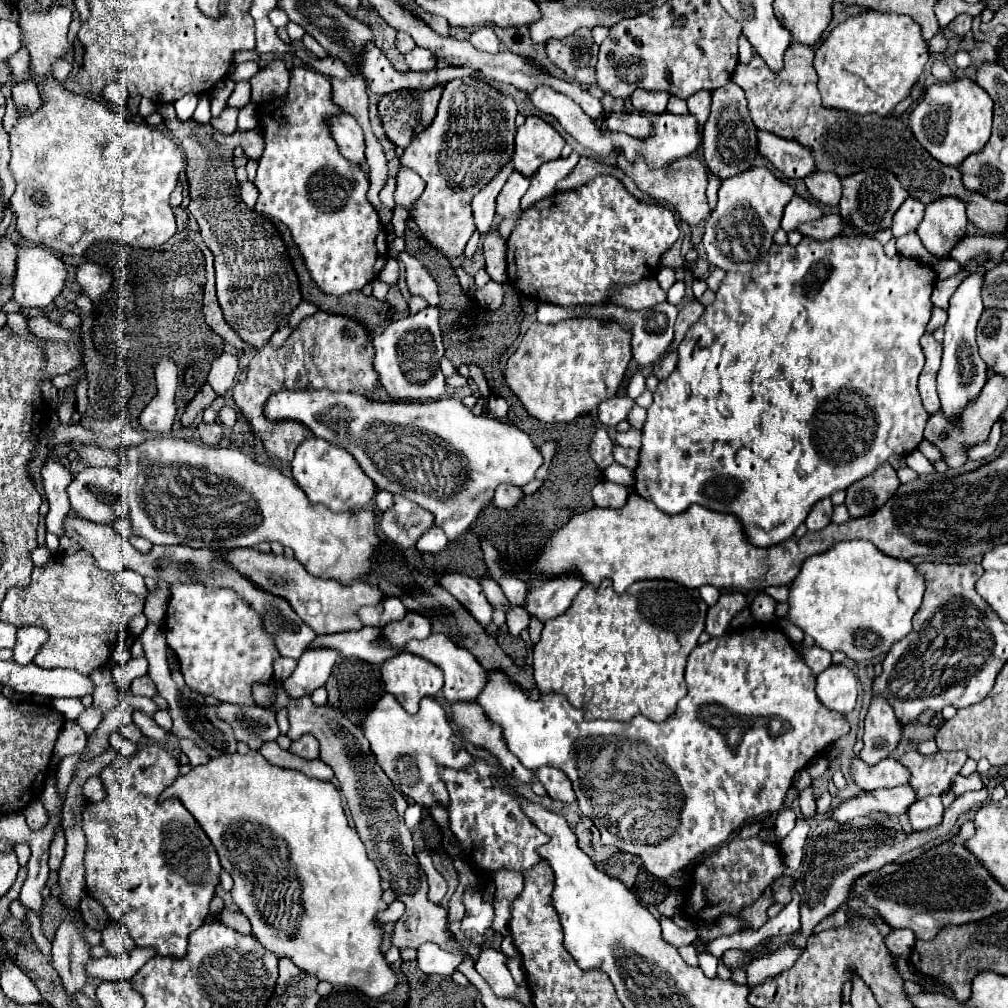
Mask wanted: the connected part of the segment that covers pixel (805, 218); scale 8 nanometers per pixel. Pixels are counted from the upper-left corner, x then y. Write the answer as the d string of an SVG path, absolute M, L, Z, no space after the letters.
M793 196L791 202L785 206L785 212L783 212L783 220L781 220L781 228L785 232L791 232L791 230L797 230L799 224L805 224L805 222L811 222L811 220L817 220L823 216L823 210L819 204L815 202L807 202L803 200L801 196Z

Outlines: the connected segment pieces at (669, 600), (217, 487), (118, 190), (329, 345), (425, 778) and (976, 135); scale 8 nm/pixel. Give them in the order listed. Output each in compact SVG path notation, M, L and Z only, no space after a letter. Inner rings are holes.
M605 578L599 588L585 584L579 594L575 596L573 604L569 606L569 610L563 616L557 616L555 620L545 622L545 628L541 632L541 640L535 644L533 648L533 674L535 674L535 682L537 688L541 692L559 692L563 696L567 696L569 704L575 708L583 708L585 710L585 720L619 720L619 722L627 722L631 718L635 718L637 714L653 720L653 722L663 722L667 720L673 712L677 702L687 696L687 684L683 678L683 670L685 670L685 662L687 656L693 652L693 648L697 646L699 636L705 630L705 616L707 616L707 602L701 598L697 588L685 588L683 584L671 582L671 580L639 580L635 584L631 584L623 594L617 594L613 590L613 582L609 578Z
M169 434L169 436L149 436L145 444L137 446L137 448L127 446L127 448L119 450L119 454L123 458L123 466L119 470L131 482L129 492L127 492L127 504L129 504L129 518L133 520L133 534L139 534L153 544L183 544L189 548L249 548L249 546L257 546L261 542L281 542L285 548L291 548L295 552L295 560L299 560L307 568L307 572L311 572L315 576L323 576L323 578L335 578L335 580L341 580L343 584L359 578L361 574L365 574L369 570L371 556L373 556L375 548L379 546L379 536L375 532L375 514L371 510L335 514L321 504L313 504L307 500L303 490L297 488L297 484L291 478L283 476L277 468L269 468L269 466L263 466L263 464L251 460L239 448L205 446L205 444L195 444L195 442Z
M25 4L19 8L21 40L27 42L31 54L31 68L43 74L47 82L39 82L45 94L45 104L33 114L19 110L15 132L11 134L11 162L9 168L15 176L17 190L11 196L11 208L15 210L17 232L39 246L51 248L61 254L77 256L87 246L99 240L133 246L136 249L153 250L163 246L177 232L175 214L169 206L169 196L177 186L179 172L185 166L181 146L173 136L145 124L133 122L117 112L111 112L103 102L75 96L65 90L51 76L51 62L63 56L69 48L67 28L71 24L71 10L65 6L51 6L49 10L31 10Z
M315 312L307 316L285 340L283 348L273 350L265 346L249 362L247 380L235 384L233 398L245 418L245 424L251 428L251 434L261 440L265 452L275 456L279 462L291 462L295 448L315 434L295 420L271 422L265 416L267 398L281 390L329 390L329 392L365 392L371 394L379 388L379 374L373 368L373 332L351 320L349 316Z
M383 694L363 716L361 728L365 738L371 742L371 750L379 766L385 770L391 782L399 786L401 792L407 798L413 798L417 804L431 806L437 800L447 804L447 788L437 776L437 766L467 768L473 760L473 756L465 750L463 740L453 730L447 712L433 698L423 698L419 704L419 712L411 716L403 710L395 696Z
M957 78L949 84L933 84L925 90L923 100L909 114L909 126L917 142L941 164L961 166L961 160L979 152L991 136L993 100L969 78Z

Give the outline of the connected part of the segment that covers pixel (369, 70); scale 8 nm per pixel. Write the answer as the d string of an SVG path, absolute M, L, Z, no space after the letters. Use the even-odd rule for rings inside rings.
M367 44L363 48L363 60L359 60L359 74L365 78L367 88L375 96L385 96L397 90L429 90L437 84L447 84L453 78L471 76L467 68L445 68L445 70L429 70L429 72L397 72L391 62L375 48Z

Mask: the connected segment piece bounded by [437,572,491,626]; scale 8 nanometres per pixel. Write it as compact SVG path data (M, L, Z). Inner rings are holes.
M445 572L445 574L439 574L437 582L451 596L455 596L481 626L487 626L491 622L491 604L487 602L485 592L481 590L475 578L459 572Z

